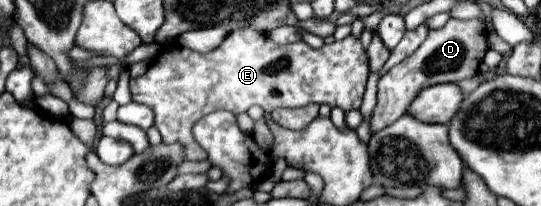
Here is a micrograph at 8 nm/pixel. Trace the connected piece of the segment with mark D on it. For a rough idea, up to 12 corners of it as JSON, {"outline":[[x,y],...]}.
{"outline":[[450,18],[378,82],[372,132],[420,90],[478,74],[482,18]]}

